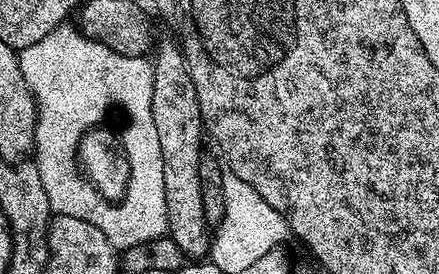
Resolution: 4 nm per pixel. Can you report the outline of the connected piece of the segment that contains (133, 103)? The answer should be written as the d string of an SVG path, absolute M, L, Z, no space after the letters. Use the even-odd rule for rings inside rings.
M61 25L55 27L52 32L38 45L30 45L25 51L19 52L18 58L20 68L26 77L26 85L31 89L32 95L36 99L36 146L34 148L34 162L38 169L38 177L42 177L42 189L46 189L46 201L50 201L50 209L56 215L65 215L66 217L78 217L78 221L86 221L94 225L94 229L102 229L106 237L112 242L112 246L117 249L142 245L142 241L154 241L154 237L165 234L168 230L168 218L166 217L166 203L162 188L162 153L158 149L158 129L154 129L154 117L152 116L152 94L154 93L154 77L152 76L152 65L147 58L130 57L129 55L119 55L114 53L104 43L95 43L93 39L86 38L75 26ZM111 115L117 115L120 118L121 127L118 128L119 142L122 144L122 154L129 163L129 187L122 200L113 205L111 202L103 199L102 196L92 187L85 178L80 165L77 162L77 151L79 149L80 136L87 133L88 130L99 127Z

